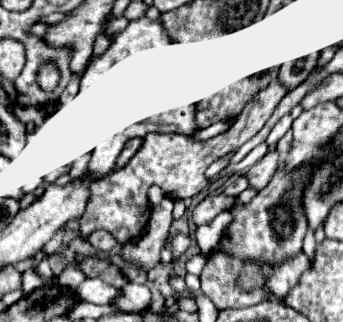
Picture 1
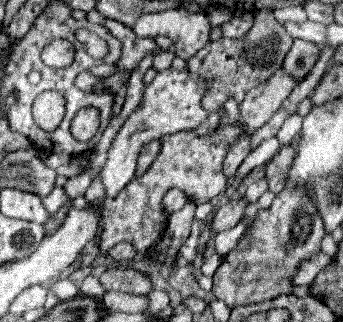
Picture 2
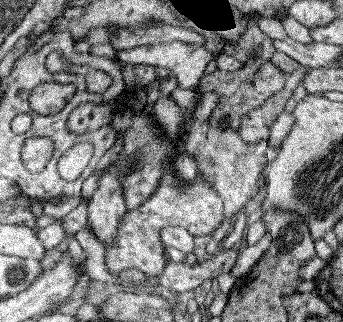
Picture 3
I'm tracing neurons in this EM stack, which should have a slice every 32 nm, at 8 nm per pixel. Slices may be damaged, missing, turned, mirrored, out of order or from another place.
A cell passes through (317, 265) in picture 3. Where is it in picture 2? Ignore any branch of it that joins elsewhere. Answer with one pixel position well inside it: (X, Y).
(308, 272)

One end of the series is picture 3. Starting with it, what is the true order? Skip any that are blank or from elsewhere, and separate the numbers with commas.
3, 2, 1

